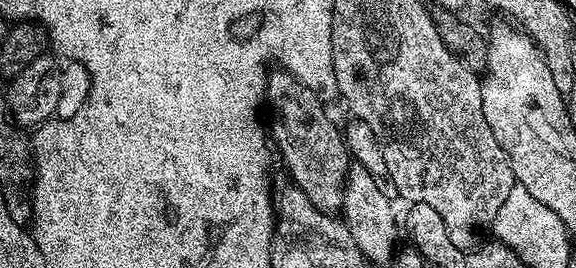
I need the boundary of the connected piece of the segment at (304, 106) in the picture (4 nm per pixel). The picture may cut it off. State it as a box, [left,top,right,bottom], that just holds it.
[265,69,352,203]

